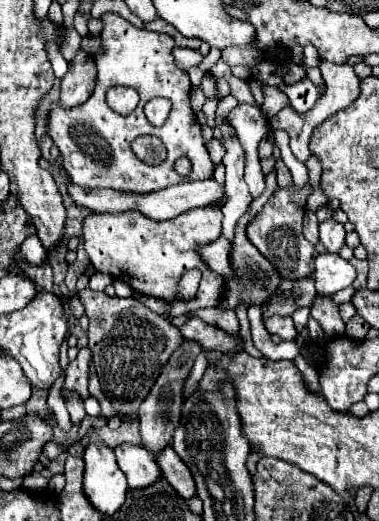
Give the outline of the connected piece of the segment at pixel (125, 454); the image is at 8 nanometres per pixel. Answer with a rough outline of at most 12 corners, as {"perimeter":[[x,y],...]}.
{"perimeter":[[122,443],[114,449],[130,489],[162,477],[152,453]]}

